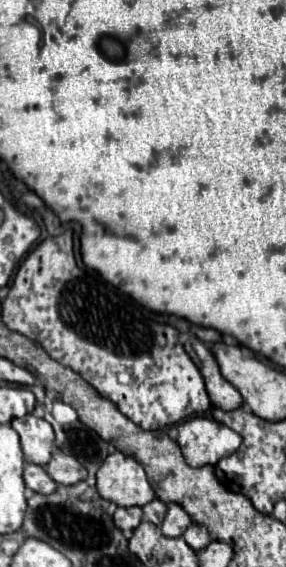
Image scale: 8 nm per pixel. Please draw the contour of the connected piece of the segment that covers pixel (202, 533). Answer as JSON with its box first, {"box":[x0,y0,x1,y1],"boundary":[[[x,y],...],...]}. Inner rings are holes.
{"box":[184,525,210,551],"boundary":[[[190,525],[184,533],[184,541],[194,549],[194,551],[200,551],[204,547],[208,547],[210,543],[210,535],[208,531],[202,527],[202,525]]]}

